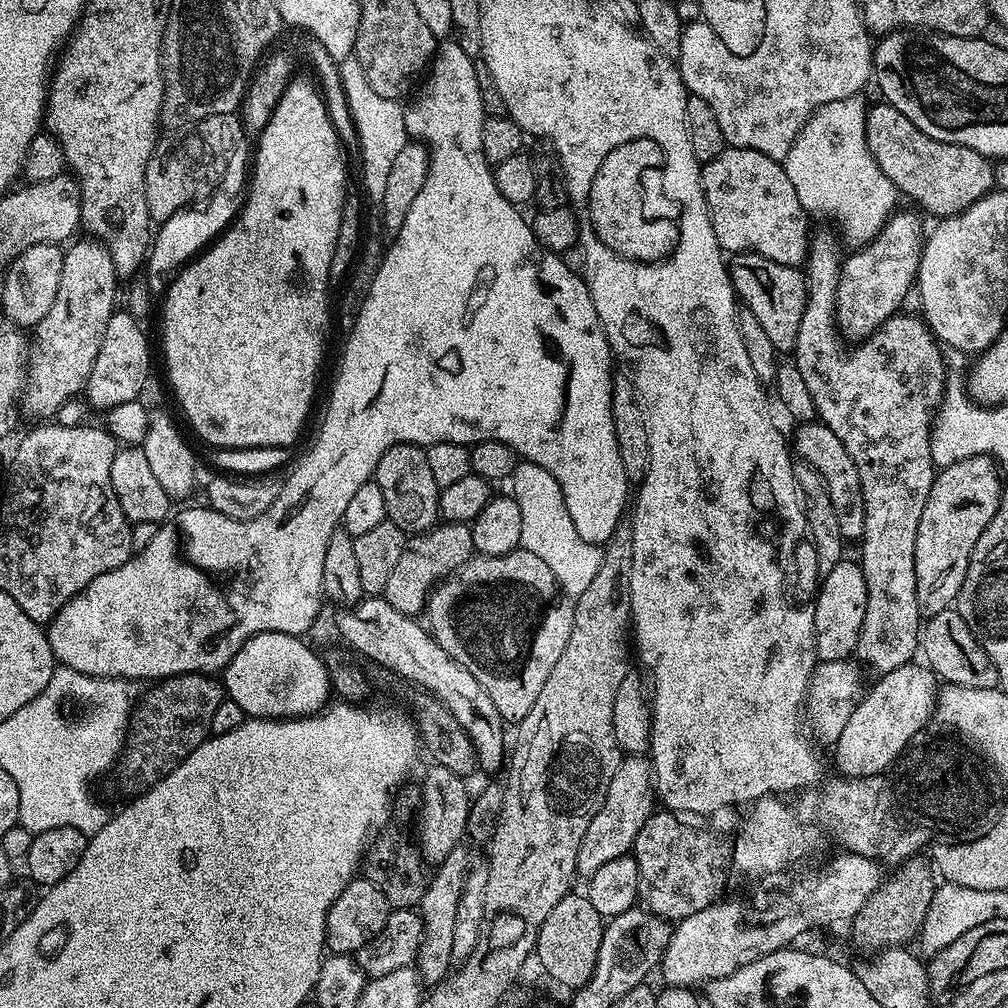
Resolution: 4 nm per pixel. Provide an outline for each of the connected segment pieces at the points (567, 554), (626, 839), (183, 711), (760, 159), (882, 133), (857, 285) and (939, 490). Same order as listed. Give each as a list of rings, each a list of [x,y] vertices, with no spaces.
[[[521,459],[510,478],[511,484],[510,495],[518,502],[518,510],[522,510],[520,547],[542,558],[542,562],[550,566],[558,586],[567,596],[580,596],[582,590],[590,586],[590,578],[594,578],[598,570],[601,549],[590,542],[582,542],[578,530],[574,530],[574,522],[570,522],[570,514],[566,514],[566,502],[558,482],[554,482],[542,466]]]
[[[625,755],[621,759],[614,778],[610,778],[610,786],[606,790],[604,805],[594,814],[590,826],[586,826],[586,838],[582,838],[582,846],[578,846],[576,859],[576,875],[587,878],[596,873],[606,862],[614,858],[629,855],[632,843],[638,838],[638,830],[653,814],[654,805],[654,777],[652,775],[652,761],[647,755]]]
[[[187,672],[181,676],[170,676],[151,685],[148,693],[139,697],[138,703],[133,707],[132,716],[128,719],[128,734],[124,737],[124,751],[115,769],[116,780],[120,788],[128,794],[139,794],[146,788],[157,784],[170,770],[179,766],[190,753],[198,750],[198,746],[207,740],[212,727],[210,718],[214,718],[214,710],[218,710],[221,700],[226,693],[219,679],[202,672]]]
[[[728,146],[718,158],[703,163],[700,181],[721,251],[757,252],[791,268],[800,268],[807,261],[814,235],[808,229],[810,214],[798,202],[781,161],[758,154],[758,150]]]
[[[887,102],[872,104],[866,118],[866,142],[870,146],[870,154],[874,154],[874,162],[890,178],[897,193],[909,196],[925,213],[943,218],[953,216],[978,202],[993,191],[993,161],[987,156],[978,154],[978,150],[970,150],[966,146],[958,146],[950,142],[938,142],[938,138],[930,138],[922,134],[902,114],[902,110],[894,110]]]
[[[893,212],[871,242],[843,257],[836,291],[836,326],[845,341],[859,342],[877,332],[890,317],[903,309],[900,307],[908,291],[913,291],[920,265],[920,250],[926,239],[921,213],[916,212]]]
[[[991,456],[964,458],[937,471],[915,539],[915,594],[921,617],[928,619],[955,603],[974,546],[1000,505],[1000,475],[1001,469]]]

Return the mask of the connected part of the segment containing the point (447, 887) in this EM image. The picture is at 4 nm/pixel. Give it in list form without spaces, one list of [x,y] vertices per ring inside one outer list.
[[[461,846],[450,850],[450,854],[446,854],[442,863],[435,865],[428,882],[428,888],[418,905],[418,911],[424,923],[424,937],[420,943],[414,967],[420,973],[421,981],[428,986],[439,984],[445,976],[449,975],[454,964],[452,959],[454,917],[458,915],[458,902],[462,898],[464,879],[467,878],[470,871],[466,848]]]

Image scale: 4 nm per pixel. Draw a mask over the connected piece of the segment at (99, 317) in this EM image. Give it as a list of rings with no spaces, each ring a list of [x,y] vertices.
[[[95,238],[83,239],[77,239],[67,245],[62,262],[62,279],[58,281],[58,294],[54,298],[54,306],[50,306],[50,314],[42,318],[42,322],[36,325],[30,336],[26,387],[18,401],[18,408],[23,415],[25,412],[26,415],[33,416],[33,421],[36,422],[44,422],[55,417],[64,403],[83,393],[84,383],[90,378],[90,370],[94,368],[94,358],[98,358],[98,346],[102,346],[102,334],[106,334],[106,322],[110,322],[118,304],[118,277],[107,248]]]

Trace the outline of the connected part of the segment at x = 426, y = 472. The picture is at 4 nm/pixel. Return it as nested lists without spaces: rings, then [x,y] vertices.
[[[419,444],[390,446],[376,467],[375,482],[382,486],[386,497],[388,519],[393,520],[406,534],[429,532],[441,519],[440,491],[430,470],[430,458]]]

